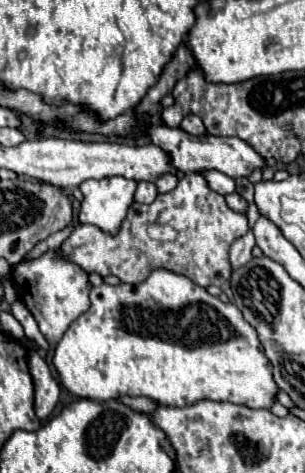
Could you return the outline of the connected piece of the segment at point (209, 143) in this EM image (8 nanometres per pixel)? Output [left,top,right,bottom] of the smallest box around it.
[147,126,265,178]

